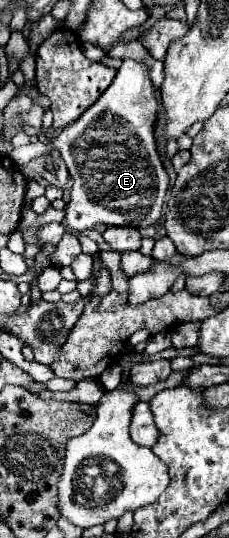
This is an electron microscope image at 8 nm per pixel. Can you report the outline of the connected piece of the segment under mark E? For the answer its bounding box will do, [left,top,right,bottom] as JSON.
[53,59,169,231]

